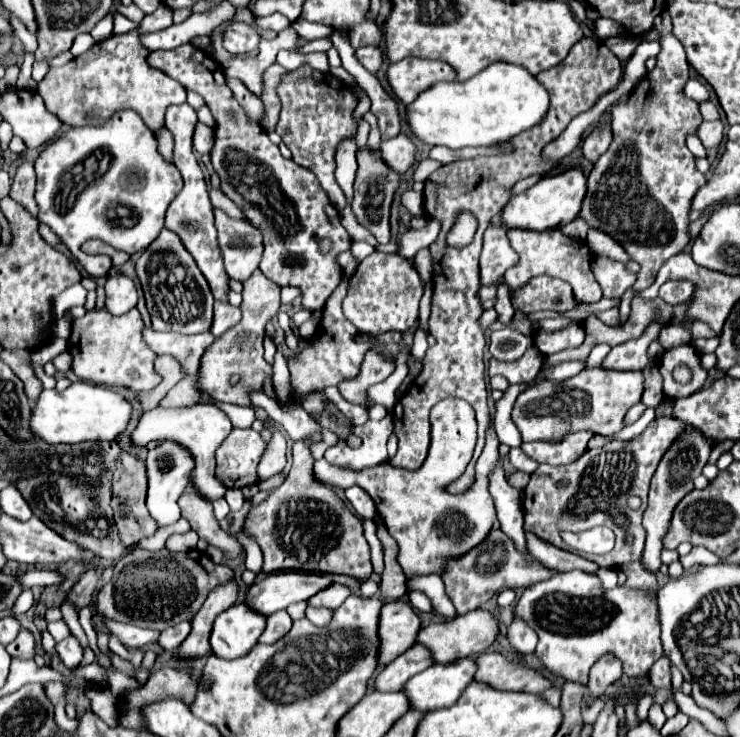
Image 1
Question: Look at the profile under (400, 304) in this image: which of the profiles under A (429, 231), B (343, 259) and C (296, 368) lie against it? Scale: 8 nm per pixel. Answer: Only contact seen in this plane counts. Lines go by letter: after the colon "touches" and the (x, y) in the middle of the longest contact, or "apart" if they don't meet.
A: touches (401, 256)
B: touches (355, 271)
C: touches (344, 314)

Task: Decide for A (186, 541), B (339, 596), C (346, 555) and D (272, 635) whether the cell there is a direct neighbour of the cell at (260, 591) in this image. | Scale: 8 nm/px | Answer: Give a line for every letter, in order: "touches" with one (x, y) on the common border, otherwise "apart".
A: apart
B: touches (321, 590)
C: touches (296, 570)
D: touches (275, 611)

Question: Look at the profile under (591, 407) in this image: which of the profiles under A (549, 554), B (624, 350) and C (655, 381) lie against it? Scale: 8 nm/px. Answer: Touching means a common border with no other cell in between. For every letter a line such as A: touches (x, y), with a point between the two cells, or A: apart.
A: apart
B: touches (619, 370)
C: touches (643, 385)

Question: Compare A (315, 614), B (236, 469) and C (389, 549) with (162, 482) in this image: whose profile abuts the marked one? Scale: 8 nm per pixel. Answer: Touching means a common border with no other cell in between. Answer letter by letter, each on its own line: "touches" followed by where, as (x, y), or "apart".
A: apart
B: apart
C: apart

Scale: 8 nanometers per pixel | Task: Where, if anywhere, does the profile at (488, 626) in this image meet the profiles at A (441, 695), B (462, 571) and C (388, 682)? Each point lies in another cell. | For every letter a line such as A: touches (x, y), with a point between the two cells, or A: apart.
A: touches (454, 660)
B: touches (471, 610)
C: touches (428, 649)

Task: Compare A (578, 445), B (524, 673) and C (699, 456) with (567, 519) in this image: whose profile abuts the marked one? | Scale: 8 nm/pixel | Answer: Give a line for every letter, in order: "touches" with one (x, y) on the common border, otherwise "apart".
A: touches (563, 464)
B: apart
C: touches (648, 489)

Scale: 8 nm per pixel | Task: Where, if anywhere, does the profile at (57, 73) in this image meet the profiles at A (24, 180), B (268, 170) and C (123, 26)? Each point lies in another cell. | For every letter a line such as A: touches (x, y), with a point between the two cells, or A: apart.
A: apart
B: touches (164, 72)
C: touches (127, 32)

